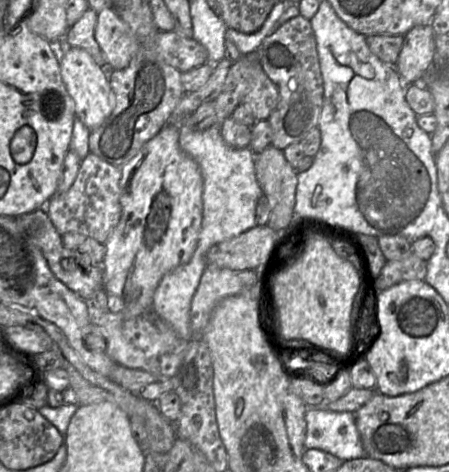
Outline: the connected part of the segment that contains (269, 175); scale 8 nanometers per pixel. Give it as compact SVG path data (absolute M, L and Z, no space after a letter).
M274 146L255 155L257 181L270 202L272 212L267 226L278 231L295 218L295 199L298 173Z

